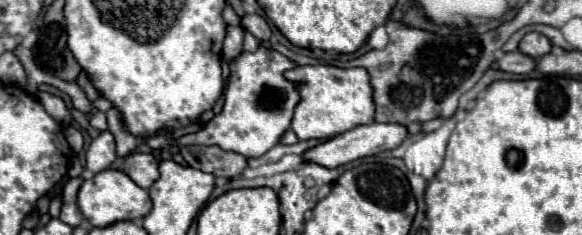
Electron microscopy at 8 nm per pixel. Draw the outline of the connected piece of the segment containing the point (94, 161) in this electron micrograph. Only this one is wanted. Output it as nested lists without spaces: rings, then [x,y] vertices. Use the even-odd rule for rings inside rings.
[[[102,131],[100,137],[96,137],[86,153],[86,167],[92,173],[98,173],[100,169],[110,167],[110,163],[116,159],[116,145],[110,131]]]

